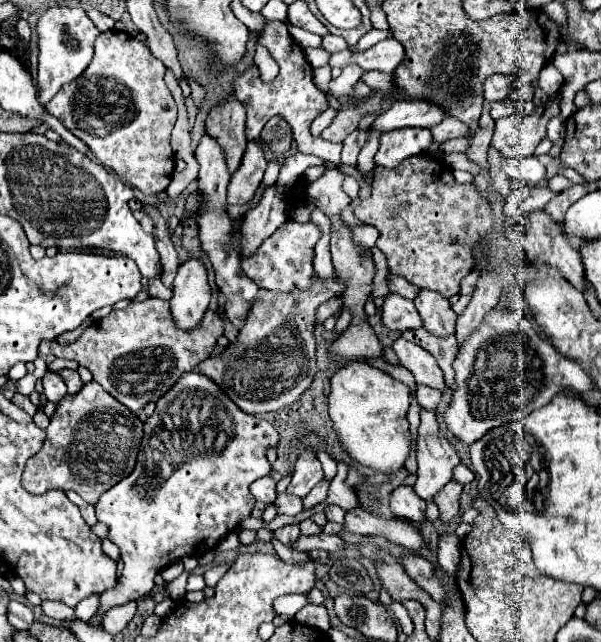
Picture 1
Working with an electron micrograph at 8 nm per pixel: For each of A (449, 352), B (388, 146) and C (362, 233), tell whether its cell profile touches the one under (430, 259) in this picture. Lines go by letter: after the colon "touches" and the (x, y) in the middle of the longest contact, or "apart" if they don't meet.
A: apart
B: touches (401, 161)
C: touches (376, 229)

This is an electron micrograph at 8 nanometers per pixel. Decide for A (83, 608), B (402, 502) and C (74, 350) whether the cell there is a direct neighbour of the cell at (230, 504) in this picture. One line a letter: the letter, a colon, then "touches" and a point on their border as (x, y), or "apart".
A: touches (96, 610)
B: apart
C: touches (174, 382)

